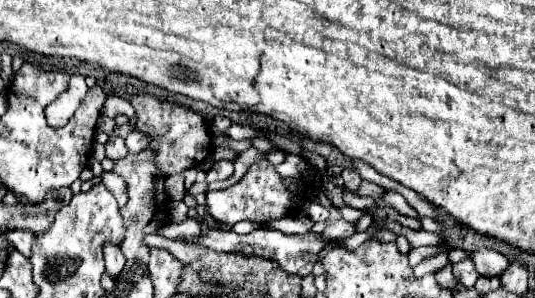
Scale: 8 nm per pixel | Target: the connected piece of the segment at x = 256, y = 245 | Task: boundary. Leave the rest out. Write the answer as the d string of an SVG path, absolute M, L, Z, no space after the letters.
M231 229L227 231L209 231L205 237L201 235L197 245L205 245L207 249L213 251L225 251L225 253L241 253L241 255L255 255L255 257L263 257L263 259L273 259L277 261L287 273L305 277L311 275L313 265L317 261L319 251L327 245L329 241L321 239L321 235L313 235L313 233L303 233L303 235L287 235L281 231L273 231L273 229L255 229L247 235L239 235Z

